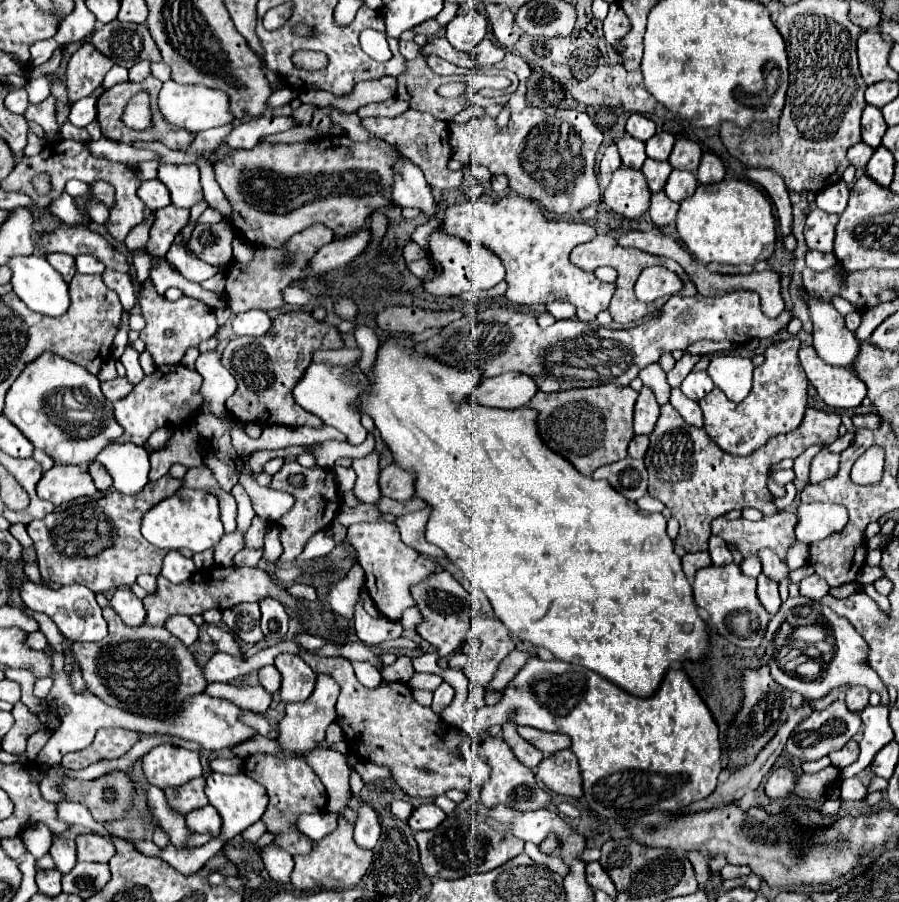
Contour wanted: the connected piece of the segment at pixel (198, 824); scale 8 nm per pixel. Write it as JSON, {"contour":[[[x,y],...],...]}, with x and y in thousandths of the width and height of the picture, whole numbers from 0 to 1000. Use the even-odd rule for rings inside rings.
{"contour":[[[234,891],[218,898],[218,900],[207,902],[207,909],[209,909],[211,918],[216,918],[216,922],[220,922],[220,925],[238,925],[238,927],[242,927],[245,920],[247,920],[245,902]]]}

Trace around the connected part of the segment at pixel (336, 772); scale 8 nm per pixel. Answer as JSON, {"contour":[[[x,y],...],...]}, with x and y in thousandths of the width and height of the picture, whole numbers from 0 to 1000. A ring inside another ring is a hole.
{"contour":[[[345,831],[340,836],[340,847],[354,858],[358,869],[365,878],[365,900],[378,900],[380,887],[389,880],[389,851],[385,847],[385,836],[378,836],[374,831]],[[354,840],[354,851],[352,851]]]}

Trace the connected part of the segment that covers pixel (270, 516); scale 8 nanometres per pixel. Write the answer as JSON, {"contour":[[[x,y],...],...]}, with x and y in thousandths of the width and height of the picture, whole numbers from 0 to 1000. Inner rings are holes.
{"contour":[[[267,525],[266,535],[280,552],[285,570],[296,579],[311,576],[327,561],[327,552],[320,545],[288,539],[278,525]]]}

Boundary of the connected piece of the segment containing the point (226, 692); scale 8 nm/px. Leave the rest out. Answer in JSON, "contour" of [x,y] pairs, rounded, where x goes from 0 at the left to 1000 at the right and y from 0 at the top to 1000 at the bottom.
{"contour":[[[231,758],[229,769],[236,774],[249,774],[249,776],[260,778],[274,787],[280,787],[280,789],[296,789],[303,778],[303,769],[296,767],[289,758],[287,761]]]}

